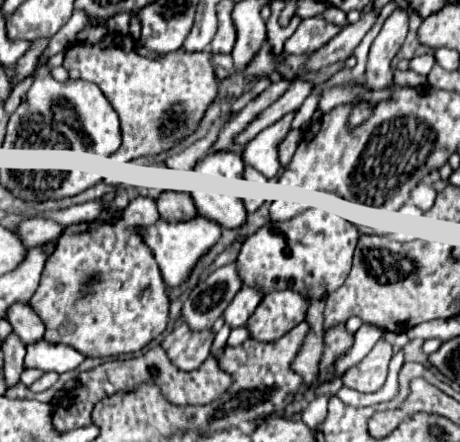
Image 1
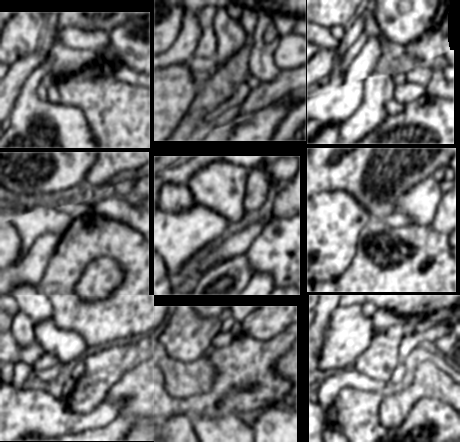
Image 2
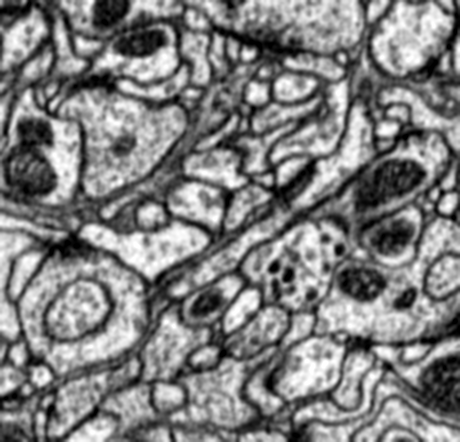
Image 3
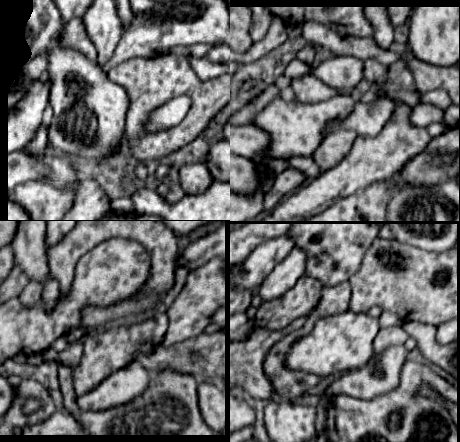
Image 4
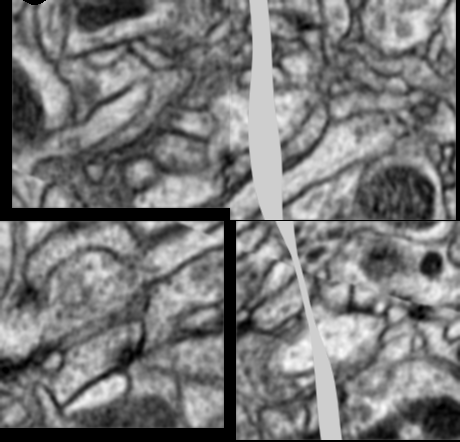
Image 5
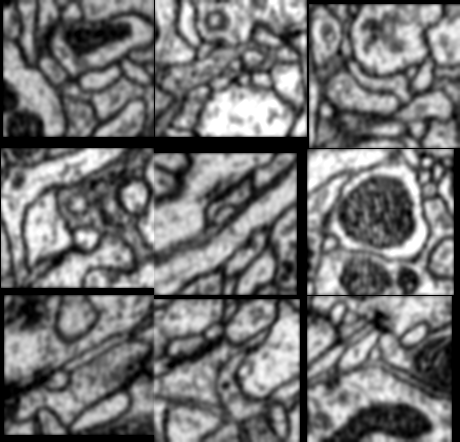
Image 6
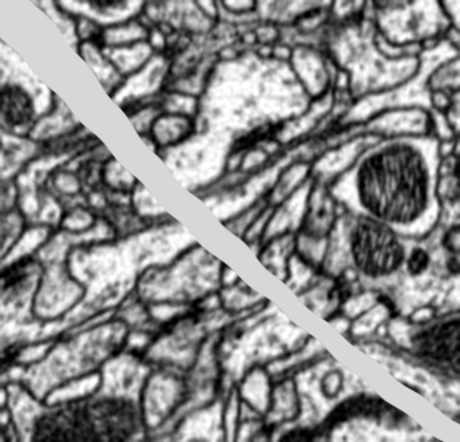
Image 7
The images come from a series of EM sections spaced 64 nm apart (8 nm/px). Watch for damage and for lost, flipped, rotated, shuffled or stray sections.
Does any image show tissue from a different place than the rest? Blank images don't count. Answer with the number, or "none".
none

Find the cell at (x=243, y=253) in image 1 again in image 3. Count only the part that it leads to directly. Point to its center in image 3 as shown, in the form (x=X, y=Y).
(x=296, y=272)

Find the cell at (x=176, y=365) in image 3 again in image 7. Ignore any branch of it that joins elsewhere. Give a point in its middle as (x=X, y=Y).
(x=200, y=272)

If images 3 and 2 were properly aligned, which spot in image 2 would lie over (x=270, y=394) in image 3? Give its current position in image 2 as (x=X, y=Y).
(x=285, y=375)

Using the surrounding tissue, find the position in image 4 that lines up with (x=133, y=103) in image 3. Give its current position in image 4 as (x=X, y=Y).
(x=187, y=67)

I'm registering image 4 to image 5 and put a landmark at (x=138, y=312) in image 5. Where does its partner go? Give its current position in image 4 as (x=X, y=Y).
(x=165, y=305)

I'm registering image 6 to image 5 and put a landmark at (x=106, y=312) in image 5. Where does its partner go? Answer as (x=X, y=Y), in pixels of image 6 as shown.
(x=110, y=330)

